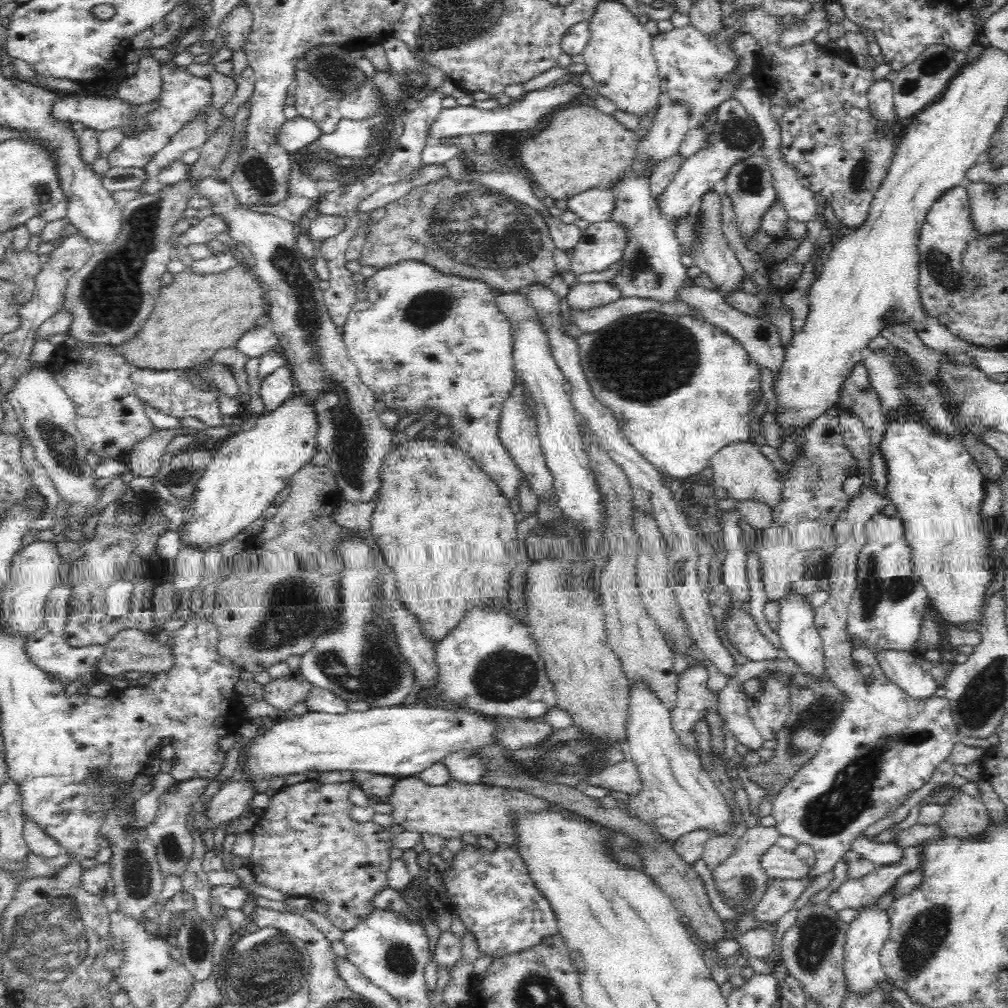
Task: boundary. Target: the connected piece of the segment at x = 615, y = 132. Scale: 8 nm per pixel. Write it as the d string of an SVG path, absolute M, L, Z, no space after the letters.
M568 106L552 114L552 120L544 130L538 134L530 134L526 140L520 142L520 152L515 155L522 160L519 166L530 175L532 183L540 185L546 195L555 201L568 200L576 197L579 193L605 185L602 182L612 183L626 167L633 164L639 142L638 132L627 129L612 115L607 115L598 109L584 106Z

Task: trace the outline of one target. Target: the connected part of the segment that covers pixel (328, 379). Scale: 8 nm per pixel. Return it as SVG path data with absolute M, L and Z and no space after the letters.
M176 159L172 163L165 164L158 171L157 178L164 187L178 186L180 182L189 182L194 194L200 194L212 204L212 215L224 221L226 228L225 237L233 243L242 246L251 257L250 264L256 267L259 279L268 288L268 312L272 331L278 337L282 348L282 356L291 370L293 381L298 389L294 394L304 397L317 418L317 446L325 450L329 461L327 467L335 476L340 498L348 500L352 504L367 504L376 496L381 487L380 467L388 448L392 445L392 432L387 430L378 413L374 409L377 401L375 394L362 382L359 370L355 363L348 358L347 346L343 339L343 329L338 328L329 315L326 303L323 299L323 291L319 289L320 279L313 268L312 260L308 259L297 245L297 232L293 223L273 216L248 211L244 204L236 199L236 193L227 181L220 181L213 177L192 175L194 166L184 164L182 160Z

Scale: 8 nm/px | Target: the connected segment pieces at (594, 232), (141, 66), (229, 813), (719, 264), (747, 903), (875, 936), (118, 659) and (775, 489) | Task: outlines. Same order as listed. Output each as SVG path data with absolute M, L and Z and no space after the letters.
M614 221L589 224L570 253L571 273L575 276L604 272L622 258L626 231Z
M140 48L135 75L126 77L115 92L120 100L138 106L158 101L161 97L162 79L160 68L163 62L152 56L152 48Z
M232 781L222 784L218 793L204 801L204 815L208 819L210 831L214 832L217 826L238 818L250 805L252 799L259 796L253 784L244 781Z
M714 190L709 191L701 199L699 205L702 206L704 210L702 230L697 230L702 231L702 237L699 238L699 241L695 242L694 250L690 257L693 259L695 265L702 270L702 274L705 274L710 278L711 284L714 284L715 291L718 291L718 293L726 296L738 291L744 291L744 289L742 289L742 284L744 284L744 278L746 275L744 273L742 265L739 263L738 257L736 257L736 255L734 255L734 251L728 247L728 241L726 241L726 237L724 237L723 230L721 229L722 206L720 196L716 194Z
M758 824L756 827L746 829L730 856L727 856L720 866L711 870L715 889L720 897L724 896L724 900L728 900L732 906L736 906L744 913L751 914L758 908L758 904L766 894L768 884L768 875L761 865L761 858L772 845L776 844L779 837L780 833L775 826L763 827Z
M876 901L856 910L854 920L847 925L844 947L843 971L847 978L846 983L850 983L856 991L872 990L877 983L886 980L886 975L880 967L879 954L883 944L888 940L891 927L887 910L876 908Z
M126 629L105 645L98 670L108 677L119 677L129 672L166 672L172 669L173 664L168 646L160 644L155 635Z
M730 442L728 446L718 450L710 461L712 469L712 480L715 487L720 486L727 492L730 501L748 500L748 498L757 498L762 502L767 502L772 507L776 506L781 500L782 483L779 481L777 469L773 463L766 459L758 447L750 442Z

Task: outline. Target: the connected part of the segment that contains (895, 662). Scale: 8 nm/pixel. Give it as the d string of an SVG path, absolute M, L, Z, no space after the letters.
M884 650L877 661L884 674L893 684L913 700L922 701L932 698L938 690L930 671L924 671L915 662L916 655L900 653L894 650Z

